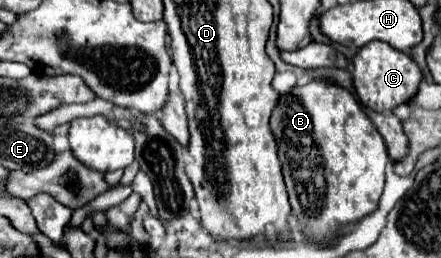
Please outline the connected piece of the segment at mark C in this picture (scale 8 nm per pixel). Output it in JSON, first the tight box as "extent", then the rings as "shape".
{"extent":[354,42,422,112],"shape":[[[370,42],[366,46],[362,46],[354,60],[354,88],[356,88],[356,94],[362,102],[362,106],[366,106],[368,110],[374,110],[374,112],[394,112],[394,108],[406,104],[412,100],[412,96],[416,96],[418,92],[418,86],[422,82],[422,72],[420,68],[416,66],[416,62],[406,54],[406,52],[400,52],[392,46],[388,46],[386,42]]]}

